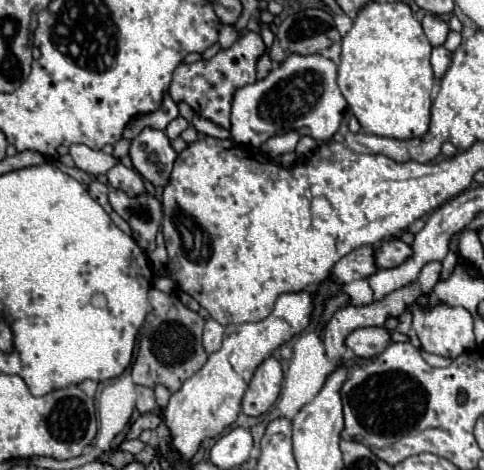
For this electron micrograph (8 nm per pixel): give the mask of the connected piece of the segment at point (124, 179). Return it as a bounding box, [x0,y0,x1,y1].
[106,162,146,196]

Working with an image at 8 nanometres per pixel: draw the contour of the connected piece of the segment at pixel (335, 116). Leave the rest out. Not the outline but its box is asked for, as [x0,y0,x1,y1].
[230,54,348,148]

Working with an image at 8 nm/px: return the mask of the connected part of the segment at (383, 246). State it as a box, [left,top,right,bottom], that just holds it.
[374,236,412,268]

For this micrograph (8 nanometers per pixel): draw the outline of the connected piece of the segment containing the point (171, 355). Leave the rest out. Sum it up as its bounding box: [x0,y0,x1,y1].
[132,288,208,392]

